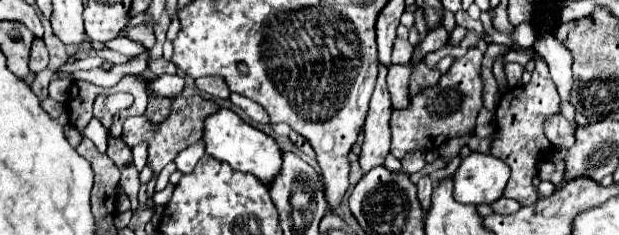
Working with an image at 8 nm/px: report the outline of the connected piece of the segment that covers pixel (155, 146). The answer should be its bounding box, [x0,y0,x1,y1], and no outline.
[123,96,219,174]

